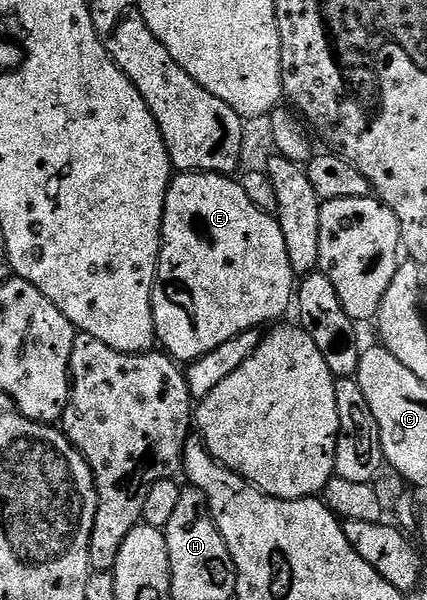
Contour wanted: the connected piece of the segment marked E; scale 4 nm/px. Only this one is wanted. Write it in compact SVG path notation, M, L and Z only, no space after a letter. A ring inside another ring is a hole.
M182 172L173 175L172 185L170 185L168 188L168 193L166 194L166 206L164 207L164 225L162 226L162 239L160 242L160 257L156 263L156 281L152 287L152 313L154 314L154 326L156 327L156 339L158 341L159 347L163 349L163 351L167 352L168 355L177 362L193 362L202 358L206 354L210 354L211 351L218 350L218 348L222 346L224 342L229 342L229 340L234 338L235 335L259 329L262 326L259 324L264 324L263 326L271 325L273 322L279 321L281 317L283 317L280 315L282 315L283 312L287 310L287 308L289 311L289 309L291 309L294 304L294 293L298 287L298 277L290 266L290 258L288 258L286 255L286 242L285 239L282 238L280 223L276 221L275 215L273 215L273 213L258 210L258 206L254 206L254 202L250 202L250 198L246 194L243 183L241 183L239 179L232 179L236 178L233 178L228 174L221 174L219 172Z

